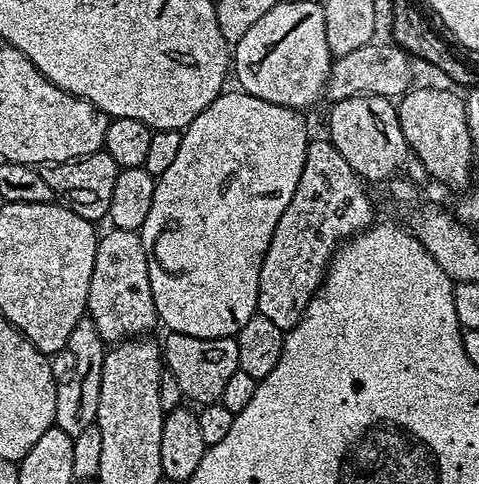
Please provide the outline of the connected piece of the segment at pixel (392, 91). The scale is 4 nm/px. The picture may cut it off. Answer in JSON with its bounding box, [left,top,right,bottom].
[325,41,412,103]

